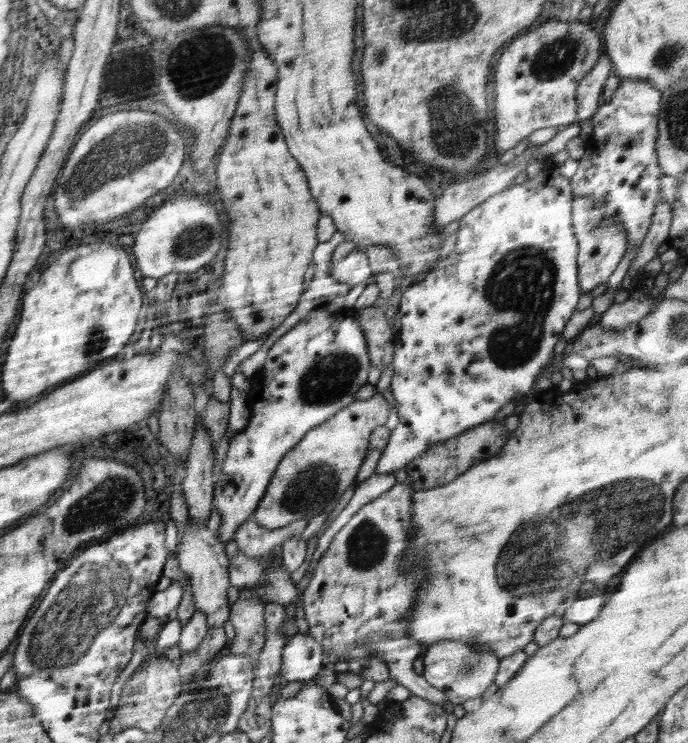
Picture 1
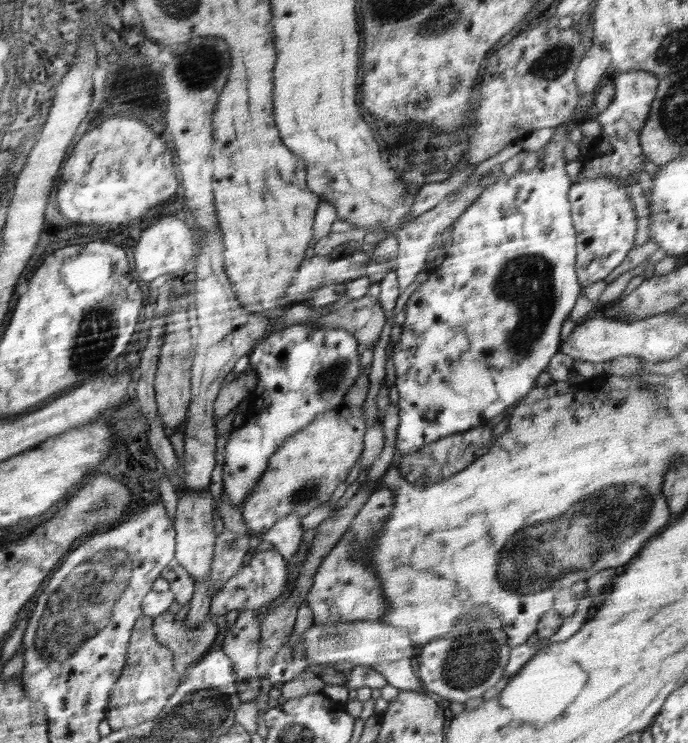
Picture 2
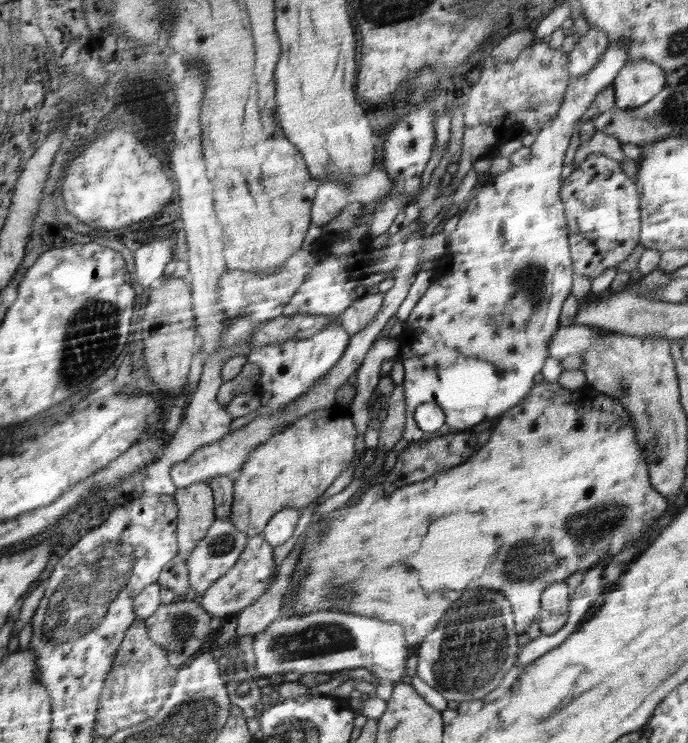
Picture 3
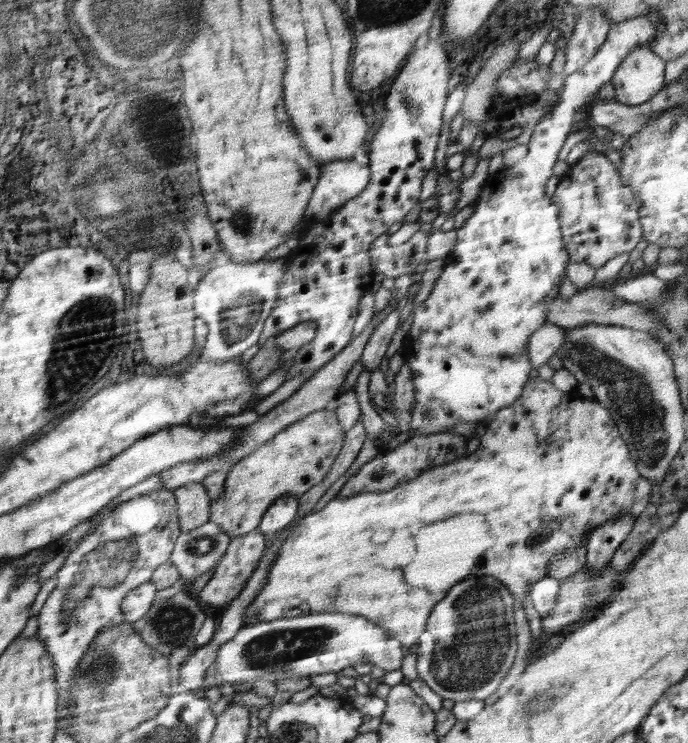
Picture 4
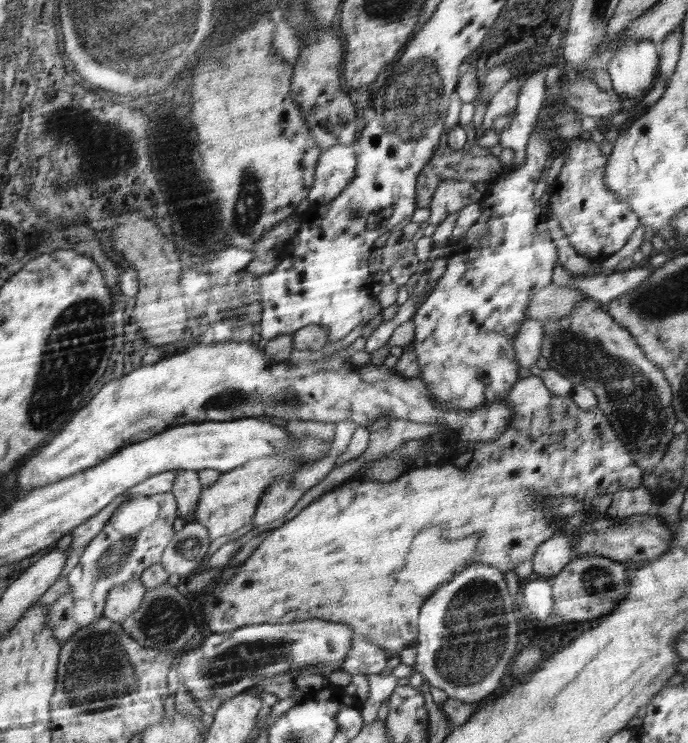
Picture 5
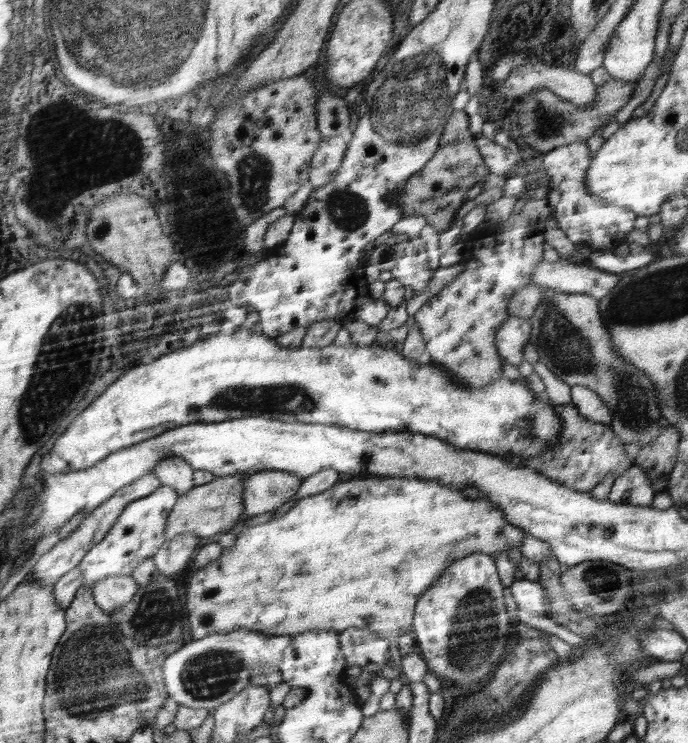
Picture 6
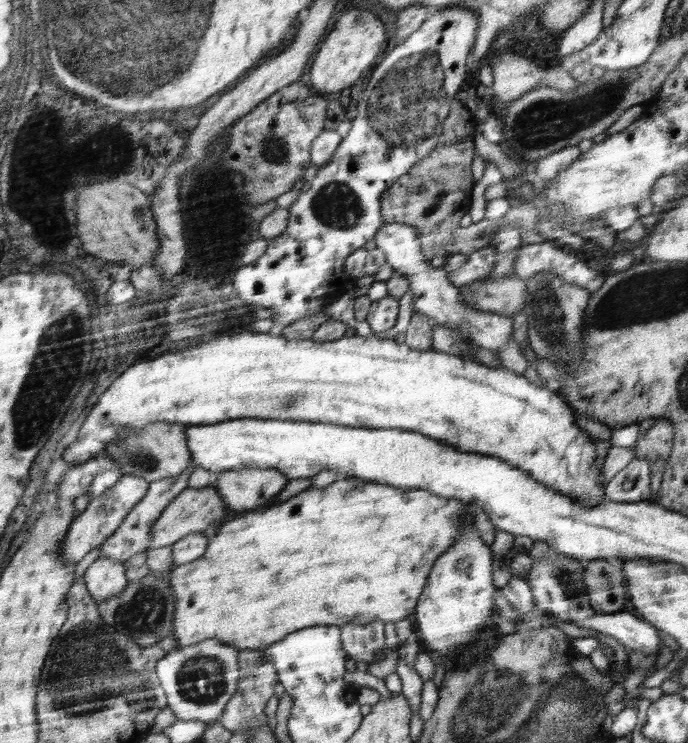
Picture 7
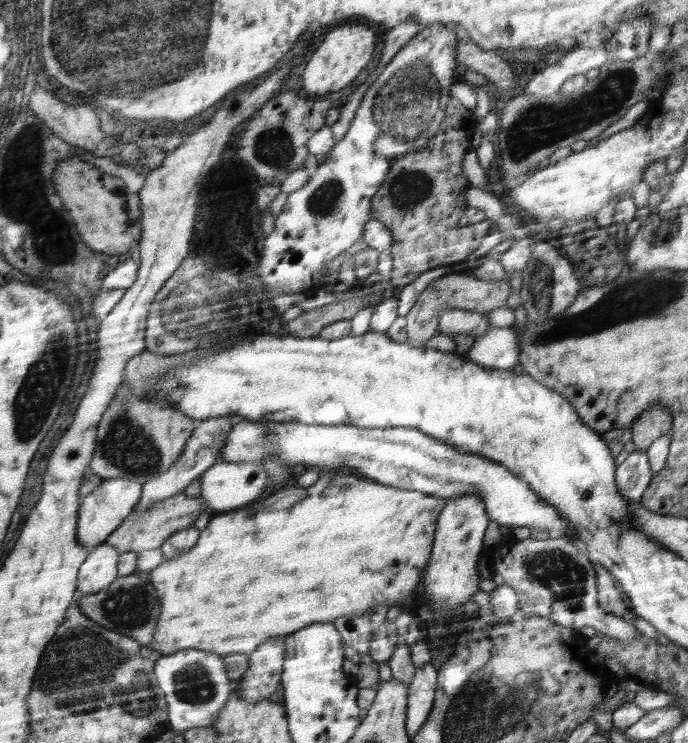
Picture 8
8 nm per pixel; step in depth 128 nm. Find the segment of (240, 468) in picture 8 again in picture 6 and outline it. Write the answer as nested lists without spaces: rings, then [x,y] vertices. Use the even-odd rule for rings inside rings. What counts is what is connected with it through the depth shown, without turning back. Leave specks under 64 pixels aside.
[[[254,471],[246,480],[243,490],[248,516],[260,516],[279,509],[290,502],[302,484],[302,478],[288,471]]]

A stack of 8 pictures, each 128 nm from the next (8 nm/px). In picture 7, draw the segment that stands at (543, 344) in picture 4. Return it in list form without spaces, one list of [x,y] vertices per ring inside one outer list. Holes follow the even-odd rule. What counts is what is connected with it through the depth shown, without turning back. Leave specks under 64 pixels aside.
[[[386,223],[384,226],[380,226],[374,240],[376,248],[382,249],[386,253],[387,263],[392,266],[393,272],[401,274],[410,282],[409,290],[414,294],[415,312],[425,314],[436,325],[450,325],[452,329],[458,329],[476,346],[498,350],[498,348],[504,348],[512,340],[512,334],[514,334],[513,317],[478,311],[461,303],[458,298],[459,290],[448,280],[446,270],[428,265],[428,261],[420,249],[416,227],[404,223]]]

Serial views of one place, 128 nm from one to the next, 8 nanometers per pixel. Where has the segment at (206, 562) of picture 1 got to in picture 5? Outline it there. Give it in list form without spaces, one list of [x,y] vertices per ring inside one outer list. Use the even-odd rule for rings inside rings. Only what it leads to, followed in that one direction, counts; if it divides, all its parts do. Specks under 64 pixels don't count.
[[[176,469],[176,480],[171,492],[178,502],[179,516],[185,518],[188,523],[194,520],[203,490],[197,471]]]

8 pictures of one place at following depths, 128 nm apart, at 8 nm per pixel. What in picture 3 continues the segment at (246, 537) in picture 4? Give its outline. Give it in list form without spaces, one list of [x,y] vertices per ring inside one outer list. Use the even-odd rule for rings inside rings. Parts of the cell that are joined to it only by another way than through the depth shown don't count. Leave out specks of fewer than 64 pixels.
[[[262,533],[256,534],[248,538],[236,564],[229,568],[224,576],[220,576],[208,586],[208,590],[200,600],[201,606],[212,617],[228,618],[238,614],[269,590],[270,582],[274,580],[274,572],[276,572],[276,562],[273,546],[264,540]]]

